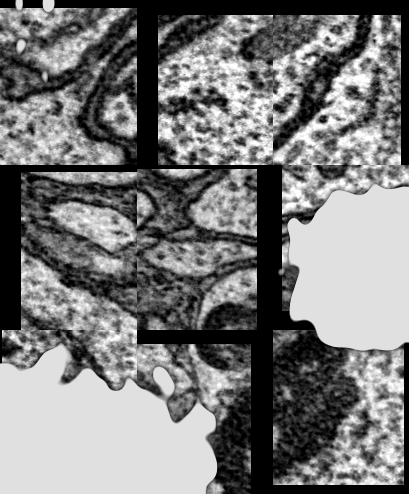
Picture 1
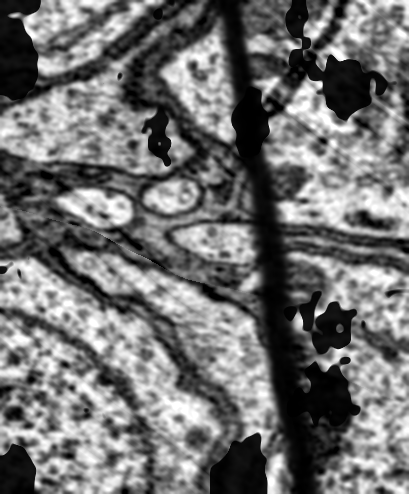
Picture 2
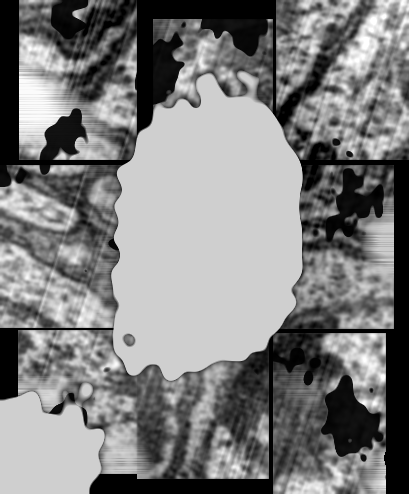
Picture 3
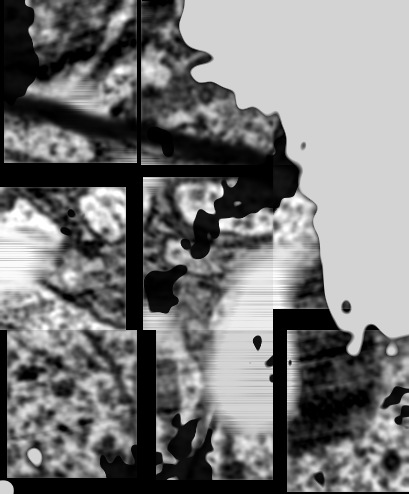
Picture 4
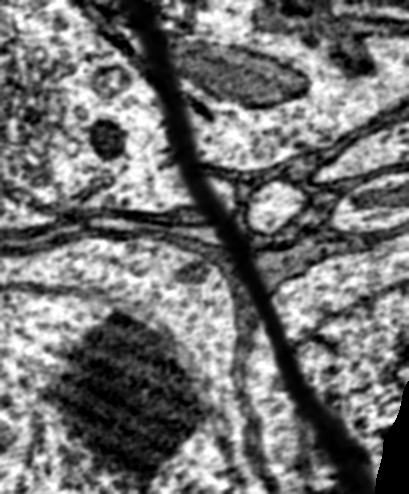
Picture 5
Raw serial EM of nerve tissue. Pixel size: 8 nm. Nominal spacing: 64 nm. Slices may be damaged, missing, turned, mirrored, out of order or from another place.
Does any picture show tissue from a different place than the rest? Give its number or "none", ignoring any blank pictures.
none

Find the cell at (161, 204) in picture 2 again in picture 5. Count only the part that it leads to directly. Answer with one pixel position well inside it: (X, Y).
(269, 209)

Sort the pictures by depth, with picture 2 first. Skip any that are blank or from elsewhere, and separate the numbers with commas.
2, 1, 3, 4, 5

